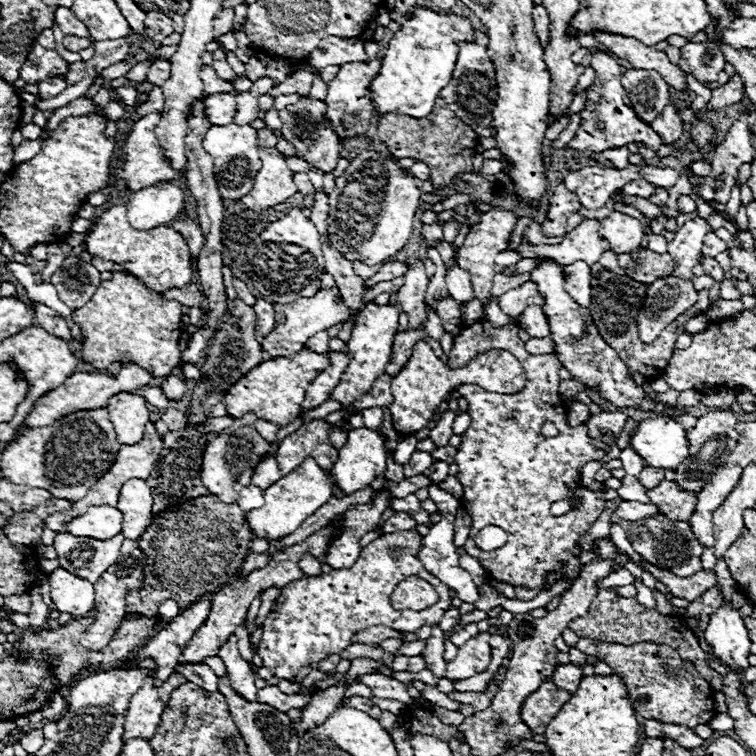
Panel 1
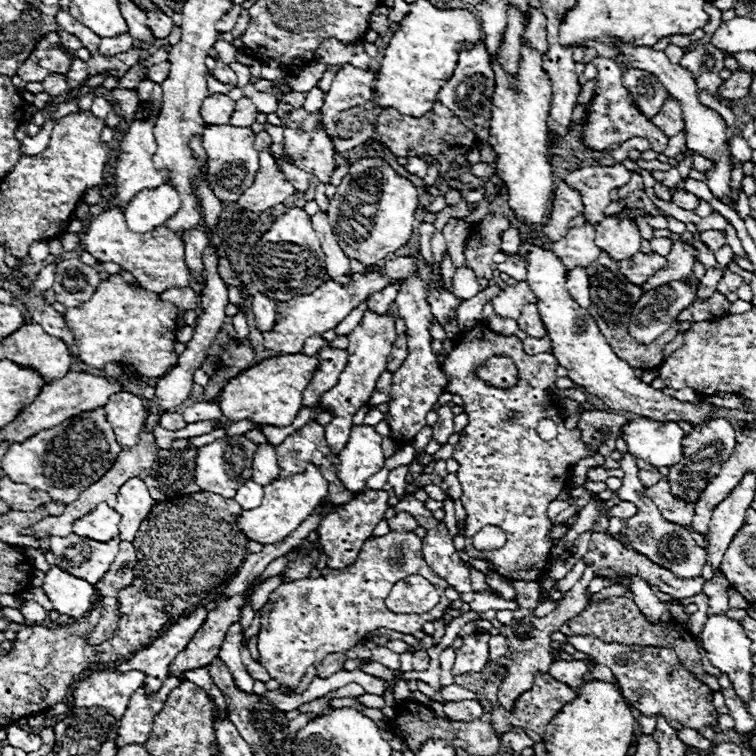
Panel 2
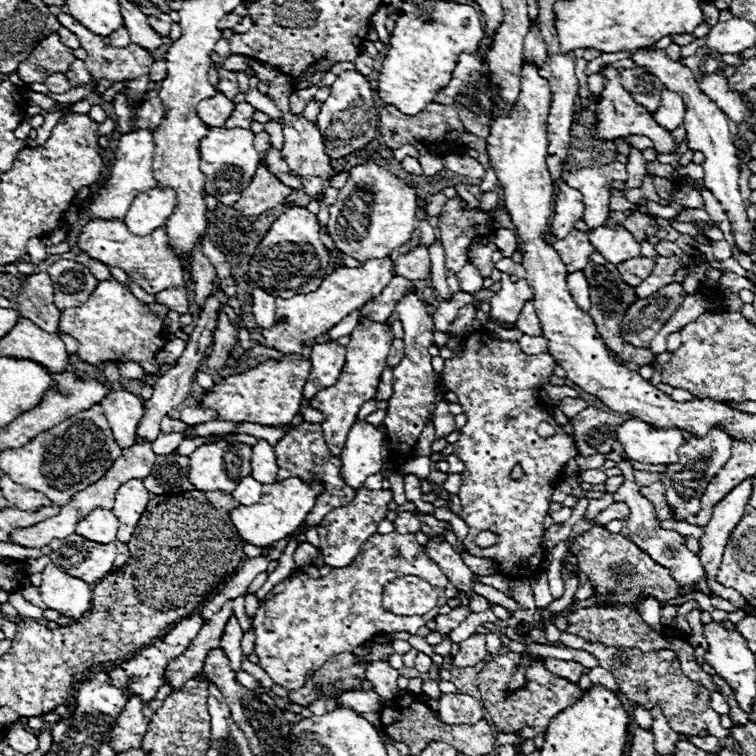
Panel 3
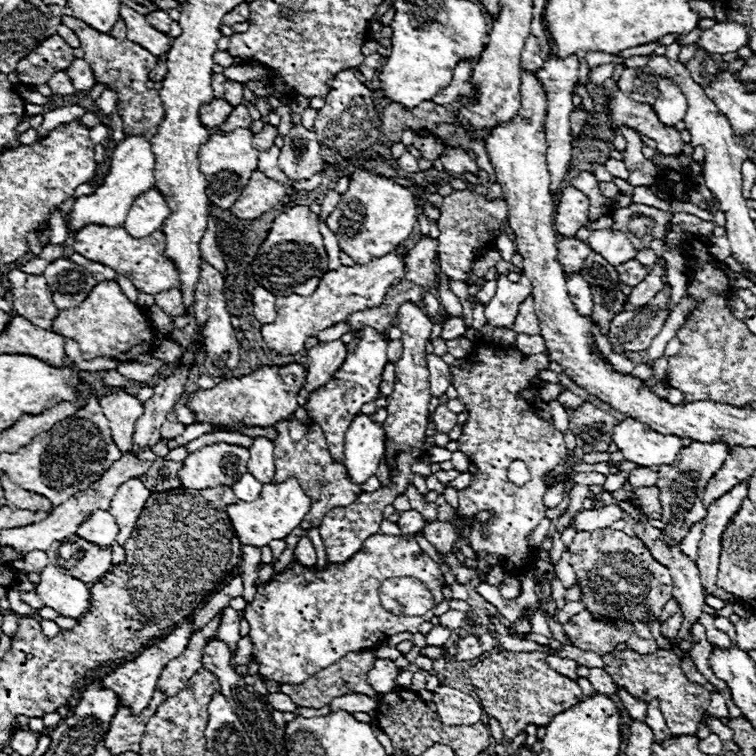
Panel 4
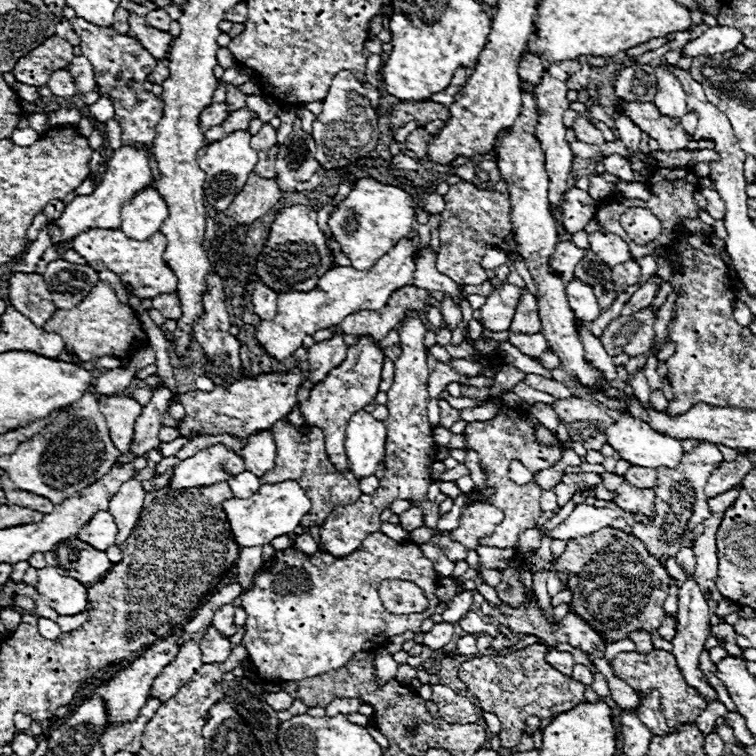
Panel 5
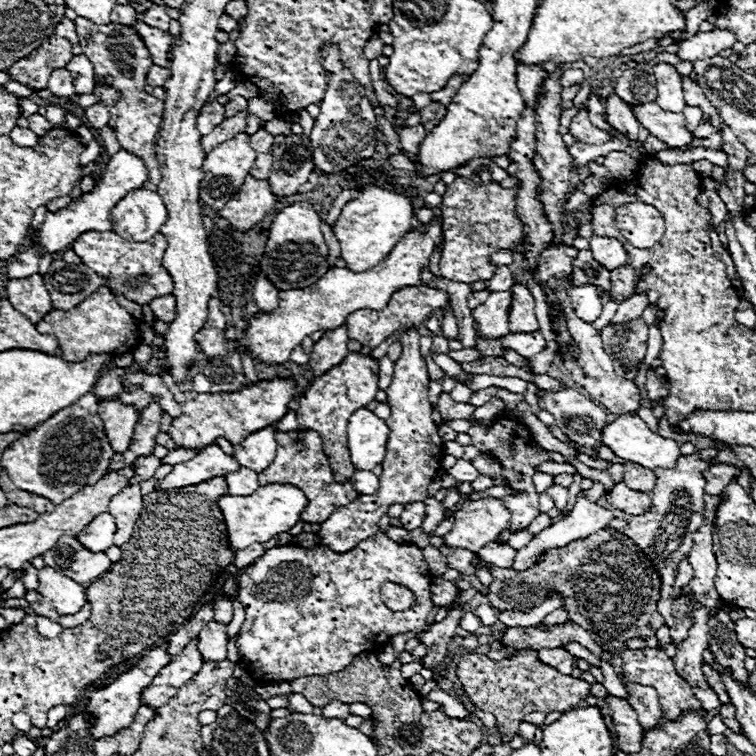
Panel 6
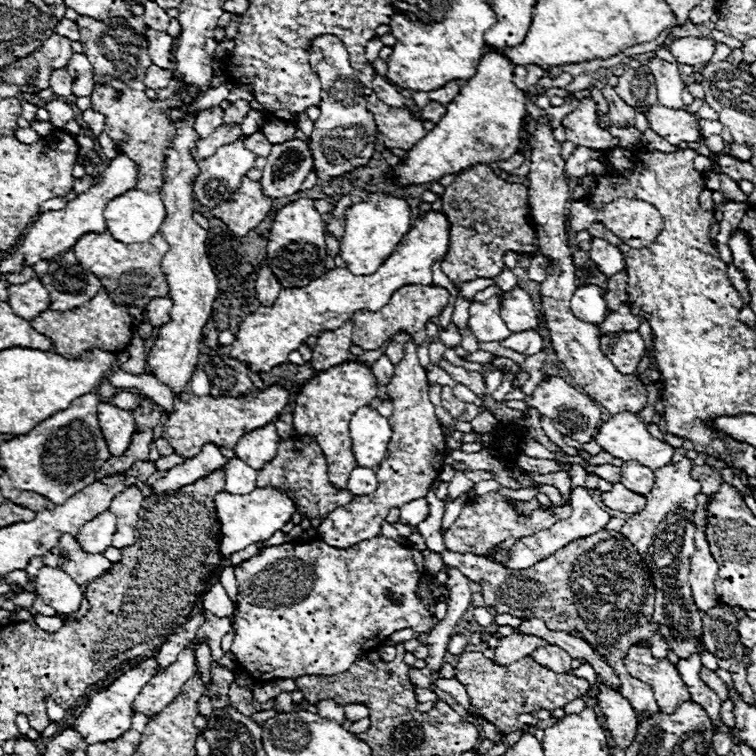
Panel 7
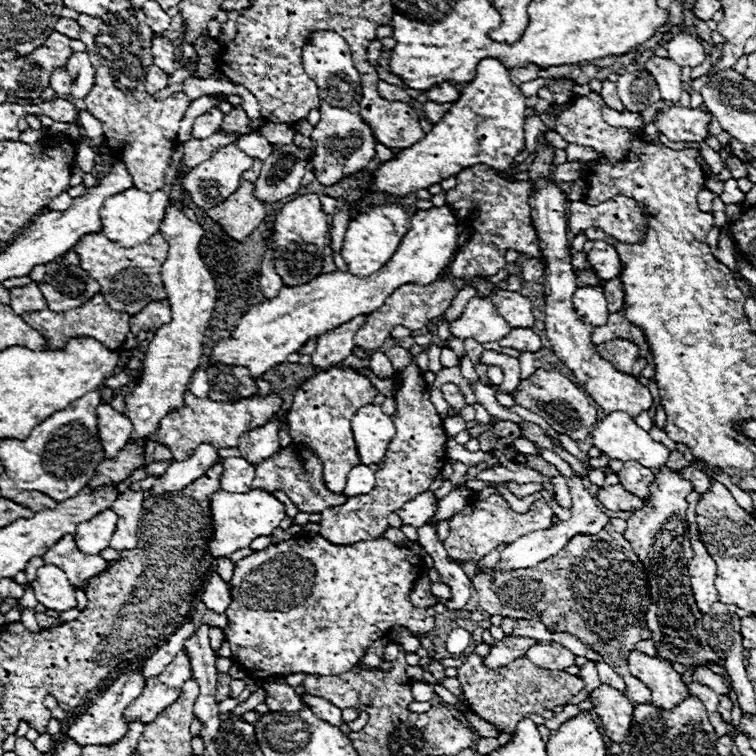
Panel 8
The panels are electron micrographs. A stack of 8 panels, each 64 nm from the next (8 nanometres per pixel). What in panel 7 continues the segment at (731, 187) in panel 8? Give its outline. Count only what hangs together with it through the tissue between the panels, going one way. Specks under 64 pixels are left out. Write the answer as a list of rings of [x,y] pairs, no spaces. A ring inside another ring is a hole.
[[[724,173],[720,174],[720,181],[720,191],[723,194],[725,202],[734,201],[748,203],[748,196],[740,190],[736,181]]]

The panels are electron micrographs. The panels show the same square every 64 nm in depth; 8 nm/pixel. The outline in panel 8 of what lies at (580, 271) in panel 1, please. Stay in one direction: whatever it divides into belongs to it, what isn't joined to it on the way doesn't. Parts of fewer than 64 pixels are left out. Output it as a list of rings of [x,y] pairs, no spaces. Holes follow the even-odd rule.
[[[584,286],[574,292],[574,308],[580,320],[592,326],[604,326],[608,318],[608,308],[606,308],[606,298],[602,292],[602,286]]]

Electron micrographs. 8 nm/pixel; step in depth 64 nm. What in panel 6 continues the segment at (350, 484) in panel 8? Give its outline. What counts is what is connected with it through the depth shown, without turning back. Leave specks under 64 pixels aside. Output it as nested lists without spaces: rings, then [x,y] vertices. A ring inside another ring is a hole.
[[[360,470],[352,474],[350,484],[354,486],[354,490],[358,490],[358,494],[374,494],[378,490],[378,476],[376,474],[362,474]]]

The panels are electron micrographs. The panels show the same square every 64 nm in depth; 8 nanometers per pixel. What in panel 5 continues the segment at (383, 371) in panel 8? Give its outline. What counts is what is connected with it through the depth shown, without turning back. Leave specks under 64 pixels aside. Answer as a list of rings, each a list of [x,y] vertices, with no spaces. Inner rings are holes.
[[[386,358],[384,366],[382,366],[382,382],[380,382],[382,392],[386,392],[392,386],[392,376],[394,376],[394,362]]]

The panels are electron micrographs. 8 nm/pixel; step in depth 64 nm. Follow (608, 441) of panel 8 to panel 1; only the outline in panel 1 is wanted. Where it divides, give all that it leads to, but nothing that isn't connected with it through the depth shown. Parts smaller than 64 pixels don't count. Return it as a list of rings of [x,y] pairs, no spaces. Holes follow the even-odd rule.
[[[668,416],[638,422],[630,446],[648,466],[654,468],[676,470],[678,464],[688,458],[686,430]]]

